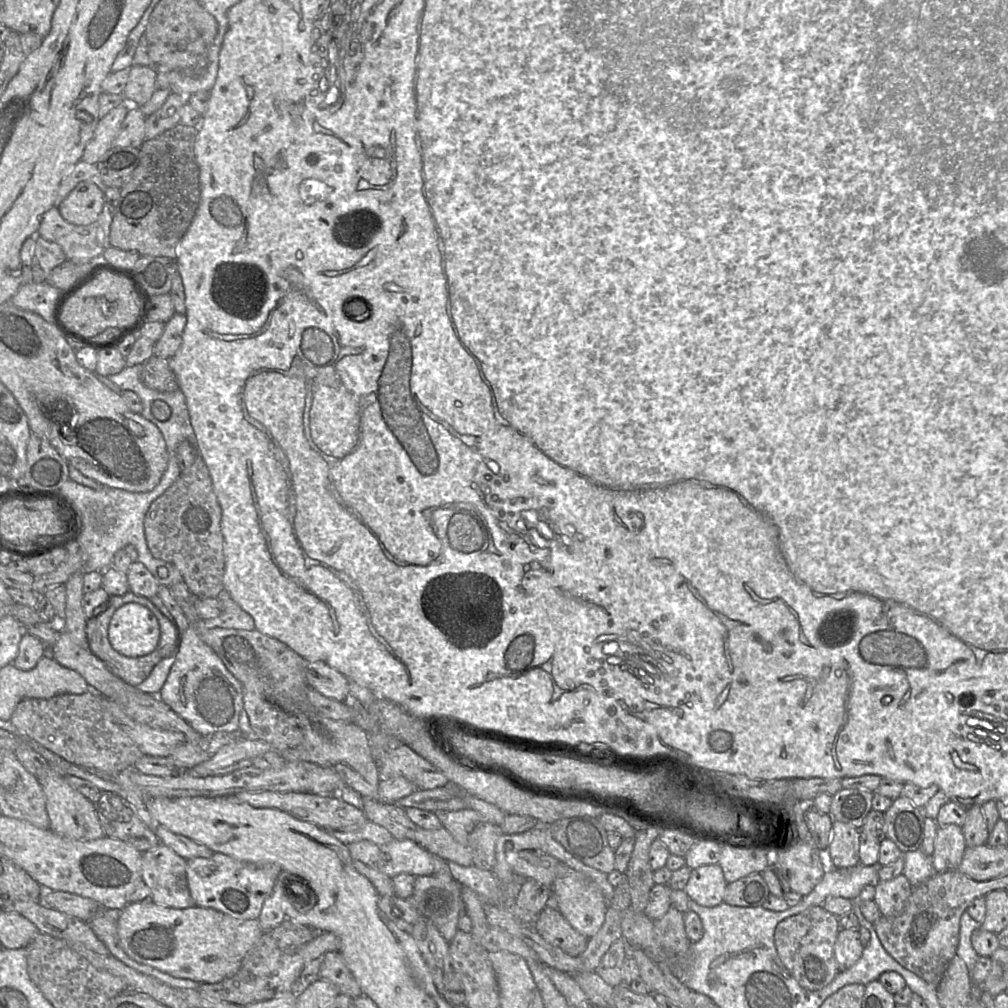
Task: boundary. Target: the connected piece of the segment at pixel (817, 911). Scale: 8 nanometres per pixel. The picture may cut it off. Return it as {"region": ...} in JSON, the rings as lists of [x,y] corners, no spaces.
{"region":[[[816,905],[784,919],[776,926],[774,942],[779,958],[799,985],[806,990],[822,989],[839,973],[834,956],[834,944],[841,929],[838,918],[822,905]]]}

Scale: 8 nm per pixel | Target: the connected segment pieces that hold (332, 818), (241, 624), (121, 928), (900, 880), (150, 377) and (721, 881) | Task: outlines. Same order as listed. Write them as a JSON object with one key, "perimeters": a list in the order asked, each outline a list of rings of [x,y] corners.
{"perimeters":[[[[244,791],[234,794],[244,803],[255,808],[277,809],[298,820],[315,824],[329,830],[354,830],[363,826],[367,817],[358,804],[352,804],[341,799],[338,795],[316,795],[300,792],[275,792],[275,791]]],[[[226,590],[221,591],[217,598],[222,603],[222,612],[218,617],[203,620],[206,628],[255,629],[252,616],[234,602]]],[[[153,902],[127,904],[121,910],[117,931],[122,949],[136,962],[199,984],[214,984],[235,975],[243,959],[264,933],[258,919],[239,920],[212,908],[194,906],[175,909]]],[[[903,874],[889,881],[875,884],[874,902],[885,917],[898,916],[904,910],[906,901],[912,893],[912,885]]],[[[152,356],[143,364],[140,381],[148,388],[160,392],[179,389],[176,376],[169,365],[169,359]]],[[[707,864],[692,869],[685,891],[699,905],[714,907],[724,902],[727,884],[721,866]]]]}

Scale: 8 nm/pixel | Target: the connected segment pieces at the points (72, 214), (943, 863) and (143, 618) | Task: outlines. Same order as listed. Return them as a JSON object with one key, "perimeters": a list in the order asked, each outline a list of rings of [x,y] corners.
{"perimeters":[[[[80,182],[61,202],[62,218],[77,226],[87,226],[98,220],[105,206],[105,193],[93,182]]],[[[949,824],[939,827],[934,841],[932,864],[937,873],[957,870],[966,850],[962,827]]],[[[128,603],[113,614],[108,639],[111,646],[127,657],[151,653],[160,640],[160,626],[155,615],[146,607]]]]}

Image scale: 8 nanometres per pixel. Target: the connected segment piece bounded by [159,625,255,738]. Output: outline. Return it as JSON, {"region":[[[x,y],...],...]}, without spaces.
{"region":[[[193,625],[182,633],[179,651],[159,692],[159,698],[202,736],[239,730],[241,736],[255,738],[248,715],[243,710],[242,684],[200,638]]]}

